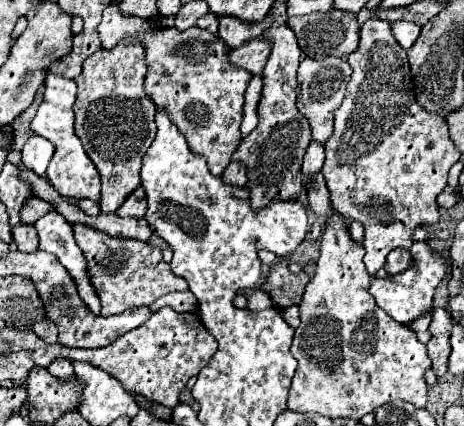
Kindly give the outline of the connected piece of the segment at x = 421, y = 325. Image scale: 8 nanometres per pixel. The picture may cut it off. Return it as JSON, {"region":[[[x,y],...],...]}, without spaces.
{"region":[[[428,311],[428,313],[422,313],[418,319],[410,321],[406,327],[410,327],[414,333],[422,333],[422,331],[426,331],[426,329],[430,327],[430,321],[432,321],[432,311]]]}

